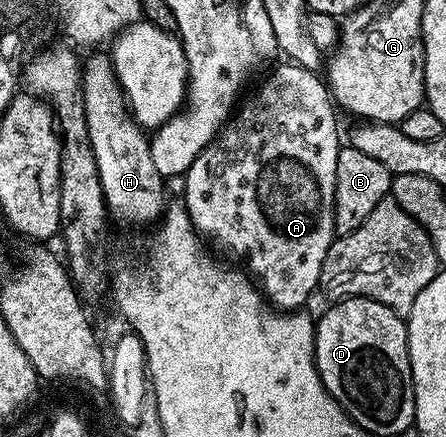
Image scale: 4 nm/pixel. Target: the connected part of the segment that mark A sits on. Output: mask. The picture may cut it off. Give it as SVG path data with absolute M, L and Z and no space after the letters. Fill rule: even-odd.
M290 61L284 62L284 64L284 67L277 68L276 71L273 72L272 75L260 85L259 92L257 92L247 104L244 102L242 106L240 106L238 110L232 114L231 118L227 120L223 130L215 136L215 140L197 156L197 158L193 161L193 165L189 165L187 174L182 180L182 183L184 182L184 195L181 196L181 199L187 208L189 217L193 221L195 230L199 232L200 236L202 236L204 240L210 241L212 244L215 242L216 245L219 246L223 251L232 251L232 253L235 254L239 259L247 259L247 264L245 264L246 270L250 272L250 274L257 280L257 286L259 290L263 292L268 303L279 309L299 309L304 306L303 302L305 302L311 294L316 294L319 285L319 278L321 277L321 265L325 265L325 253L329 253L329 245L335 240L335 238L337 238L335 233L335 186L337 185L337 177L335 174L337 173L337 157L339 156L341 140L339 140L339 127L337 124L335 124L335 111L337 112L337 107L331 98L331 93L326 82L324 82L324 80L320 78L316 72L311 71L307 67L301 67L299 64Z

